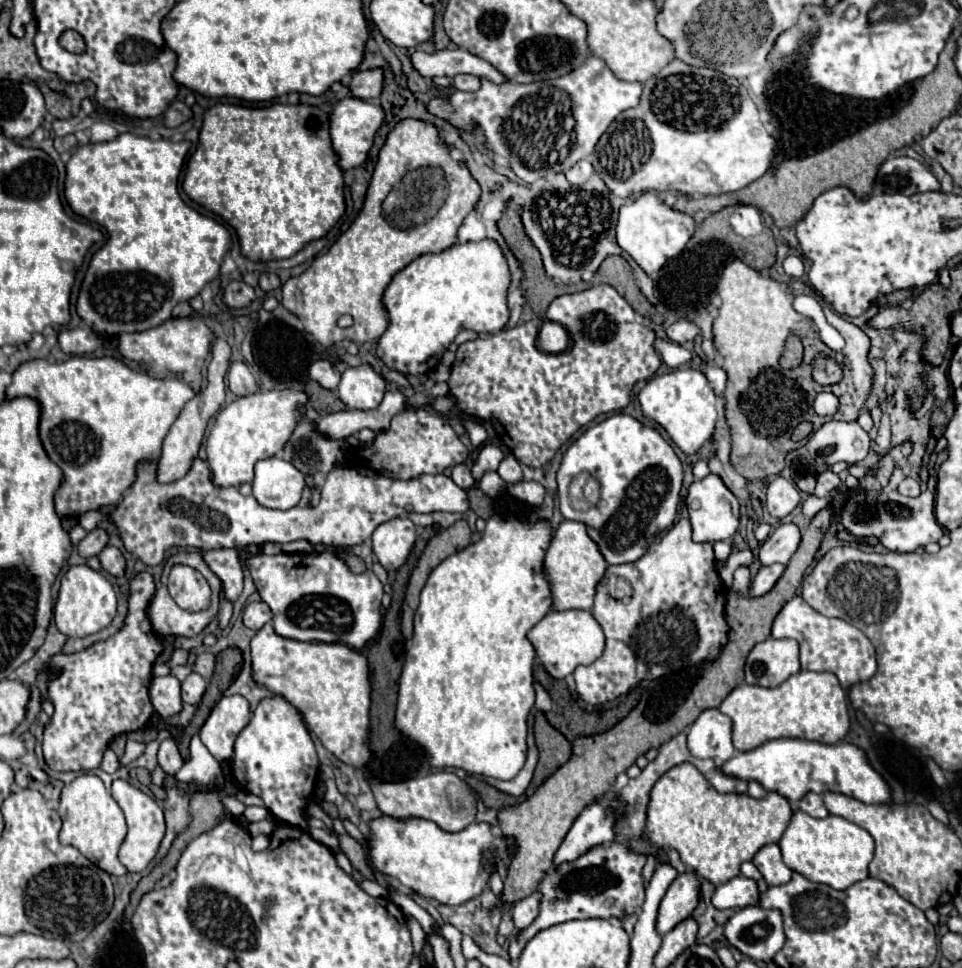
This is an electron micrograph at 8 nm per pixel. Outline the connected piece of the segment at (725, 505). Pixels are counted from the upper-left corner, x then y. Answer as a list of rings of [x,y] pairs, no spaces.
[[[710,474],[702,480],[694,480],[688,488],[686,496],[686,508],[688,508],[688,518],[692,522],[692,540],[694,542],[718,542],[718,540],[728,540],[734,536],[738,530],[738,520],[740,520],[740,504],[738,498],[724,486],[724,482],[716,476]]]

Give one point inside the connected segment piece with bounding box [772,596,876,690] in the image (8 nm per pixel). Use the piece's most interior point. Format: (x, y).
(832, 645)

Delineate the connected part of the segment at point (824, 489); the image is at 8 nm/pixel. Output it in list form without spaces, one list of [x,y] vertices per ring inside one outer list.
[[[824,470],[824,472],[818,474],[818,482],[816,482],[814,494],[816,496],[826,496],[828,492],[836,490],[840,484],[842,484],[842,480],[840,480],[838,474],[834,474],[832,470]]]

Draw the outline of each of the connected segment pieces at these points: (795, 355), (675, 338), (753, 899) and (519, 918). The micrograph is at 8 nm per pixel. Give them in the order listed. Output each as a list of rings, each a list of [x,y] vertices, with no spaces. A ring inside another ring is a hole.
[[[792,334],[792,338],[788,338],[784,346],[784,354],[780,356],[780,366],[784,370],[790,370],[792,366],[798,366],[800,362],[802,362],[802,342],[798,336]]]
[[[680,320],[680,322],[676,322],[676,324],[672,324],[672,326],[666,328],[668,340],[672,340],[672,342],[676,342],[676,344],[690,342],[690,340],[694,340],[698,334],[700,334],[700,328],[698,328],[696,324],[692,324],[692,322],[686,322],[686,320]]]
[[[736,876],[726,884],[716,886],[712,904],[718,910],[736,910],[758,904],[758,888],[756,882],[744,876]]]
[[[532,892],[528,898],[522,898],[512,906],[512,920],[518,930],[528,928],[540,912],[540,892]]]

